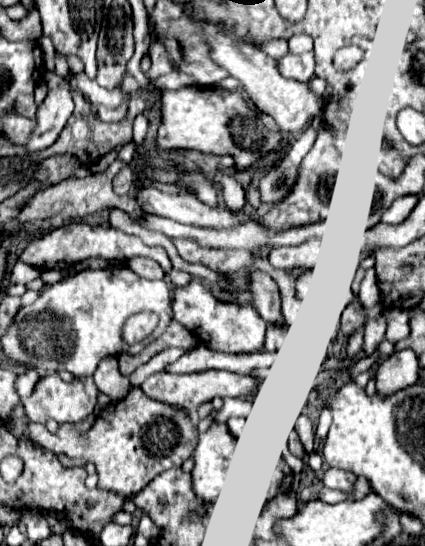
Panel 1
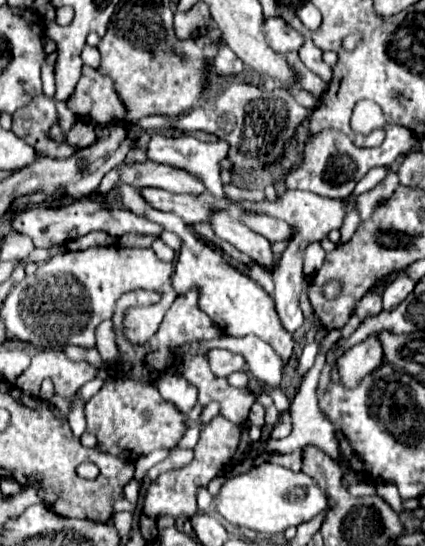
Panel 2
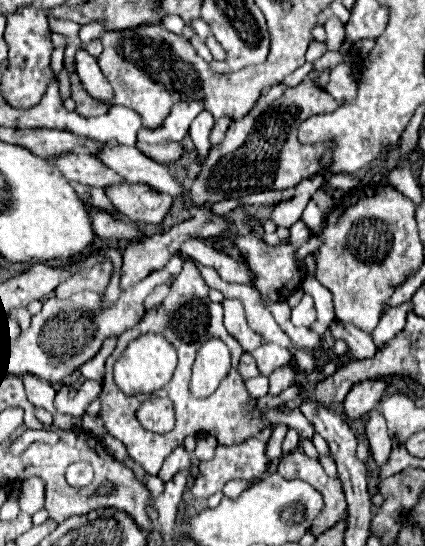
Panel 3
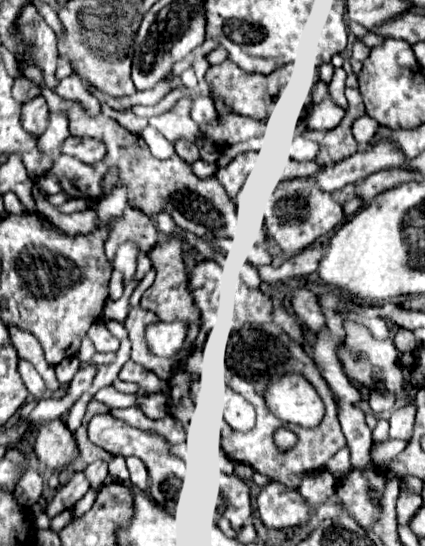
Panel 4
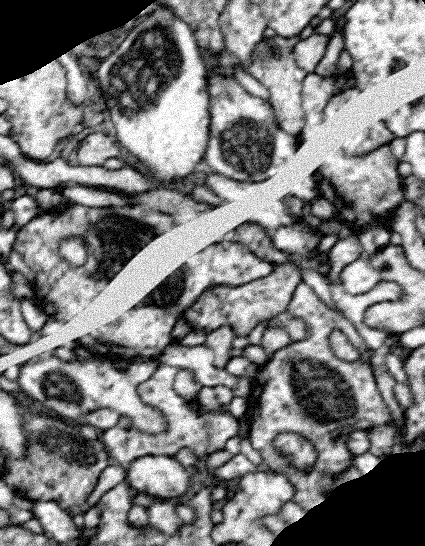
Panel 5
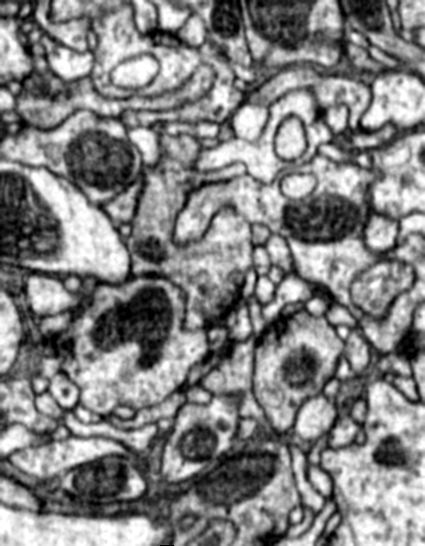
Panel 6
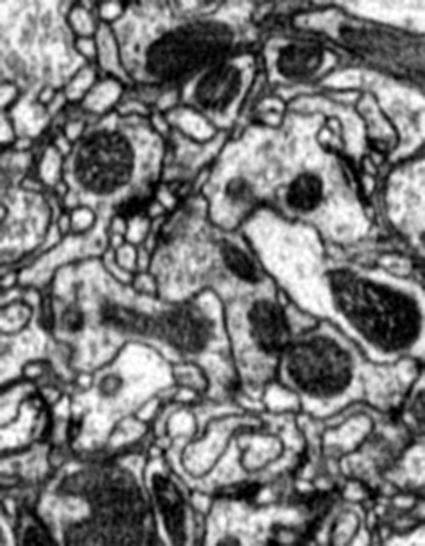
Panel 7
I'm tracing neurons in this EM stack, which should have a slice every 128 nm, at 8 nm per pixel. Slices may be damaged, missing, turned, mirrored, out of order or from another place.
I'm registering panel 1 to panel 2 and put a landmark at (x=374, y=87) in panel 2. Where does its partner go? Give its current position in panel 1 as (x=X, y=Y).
(x=393, y=115)

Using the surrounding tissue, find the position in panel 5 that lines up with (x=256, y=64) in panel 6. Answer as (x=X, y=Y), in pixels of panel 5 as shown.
(x=421, y=248)

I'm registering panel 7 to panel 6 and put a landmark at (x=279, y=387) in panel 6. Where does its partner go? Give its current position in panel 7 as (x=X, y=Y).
(x=127, y=141)

